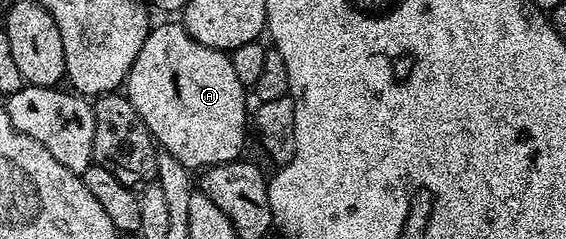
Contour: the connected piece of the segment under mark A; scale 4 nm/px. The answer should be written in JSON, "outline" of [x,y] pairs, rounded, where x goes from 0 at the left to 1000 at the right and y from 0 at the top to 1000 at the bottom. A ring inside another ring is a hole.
{"outline":[[[318,92],[284,96],[279,113],[276,100],[265,126],[260,172],[253,172],[253,205],[246,205],[246,238],[239,238],[231,272],[217,351],[217,381],[226,397],[231,439],[239,439],[239,473],[246,473],[253,523],[260,523],[283,628],[302,640],[302,657],[309,657],[309,674],[316,674],[327,699],[360,707],[428,661],[433,531],[436,548],[436,368],[422,339],[399,218],[382,213],[345,172],[327,134]]]}

